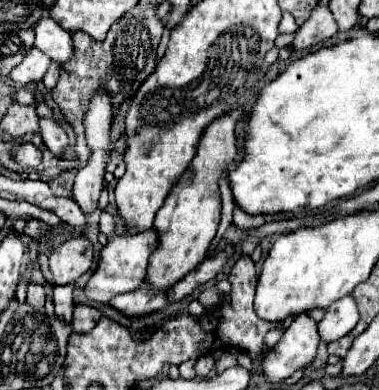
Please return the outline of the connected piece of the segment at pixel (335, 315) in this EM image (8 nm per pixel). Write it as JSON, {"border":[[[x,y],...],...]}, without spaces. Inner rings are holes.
{"border":[[[351,295],[339,299],[335,305],[331,305],[325,311],[323,319],[317,323],[321,341],[331,343],[343,337],[345,333],[351,333],[351,329],[357,325],[357,319],[359,319],[359,311],[357,311],[355,299]]]}

